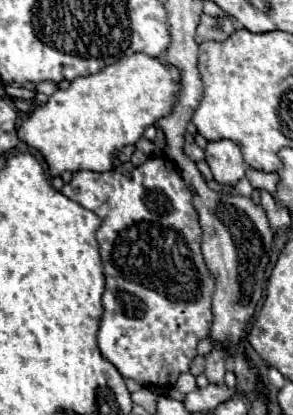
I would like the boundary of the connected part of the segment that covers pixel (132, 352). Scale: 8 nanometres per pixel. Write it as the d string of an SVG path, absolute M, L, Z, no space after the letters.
M154 156L130 174L116 170L76 172L72 182L62 188L62 194L102 218L102 226L96 234L106 276L106 292L102 296L104 316L98 330L102 356L116 366L122 378L132 378L148 388L172 388L176 378L190 370L190 362L198 356L196 346L200 340L208 338L214 318L214 276L202 260L202 228L198 212L192 206L192 192L178 176L170 158Z

